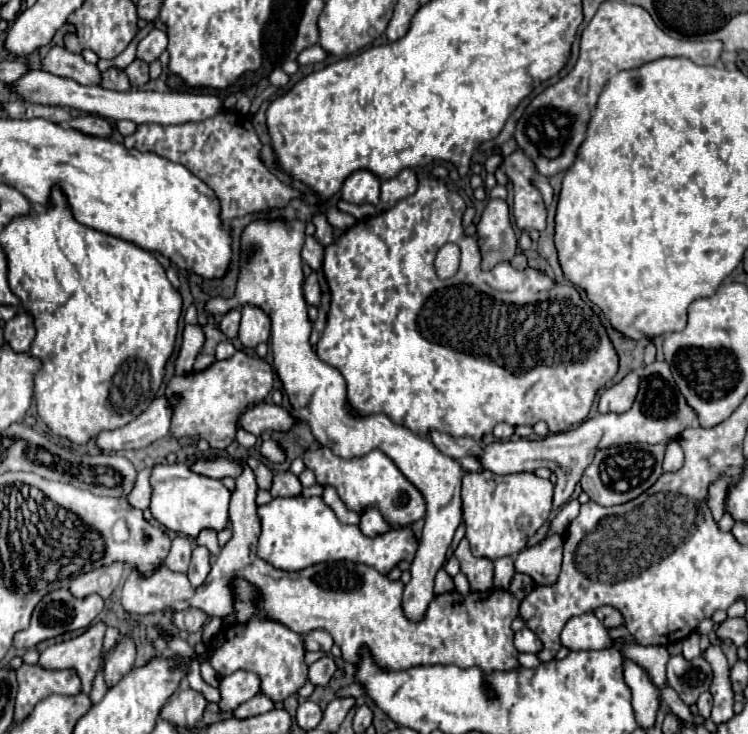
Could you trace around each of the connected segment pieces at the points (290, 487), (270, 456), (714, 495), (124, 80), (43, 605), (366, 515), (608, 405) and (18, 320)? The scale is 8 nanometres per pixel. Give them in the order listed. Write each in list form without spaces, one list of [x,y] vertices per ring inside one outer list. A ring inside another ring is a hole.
[[[275,472],[271,482],[271,496],[301,496],[301,482],[291,472]]]
[[[271,439],[262,442],[260,454],[272,463],[281,463],[285,460],[285,451]]]
[[[721,476],[719,482],[713,482],[713,486],[709,488],[709,508],[713,514],[713,520],[719,522],[721,516],[725,514],[725,496],[727,496],[727,488],[731,486],[731,478]]]
[[[115,66],[109,68],[109,70],[105,70],[105,76],[103,76],[101,86],[107,88],[107,90],[119,90],[119,92],[127,92],[127,90],[131,90],[129,76],[125,74],[125,70],[115,68]]]
[[[63,588],[53,590],[53,592],[45,594],[41,598],[41,602],[35,606],[29,628],[25,628],[25,630],[15,634],[13,646],[19,648],[19,650],[27,650],[27,648],[35,648],[43,640],[61,636],[61,634],[65,634],[69,630],[87,628],[101,610],[103,610],[103,598],[97,596],[97,594],[89,594],[87,598],[75,598],[73,594],[69,594],[69,590],[63,590]]]
[[[369,508],[361,514],[359,528],[365,536],[377,536],[377,534],[385,534],[385,530],[393,530],[393,526],[389,526],[389,522],[385,522],[381,512],[373,510],[373,508]]]
[[[629,372],[619,384],[607,388],[599,398],[599,412],[627,412],[639,390],[639,374]]]
[[[19,310],[19,314],[5,324],[3,332],[5,332],[5,342],[13,348],[13,352],[27,352],[35,336],[33,318],[27,312]]]

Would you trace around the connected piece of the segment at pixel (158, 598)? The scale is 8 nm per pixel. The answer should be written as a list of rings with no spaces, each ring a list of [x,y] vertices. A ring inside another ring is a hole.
[[[245,464],[241,476],[235,480],[237,488],[231,494],[229,522],[233,538],[223,546],[217,560],[211,564],[207,580],[199,588],[191,588],[185,574],[171,572],[167,566],[159,566],[151,576],[143,578],[131,568],[123,590],[121,604],[131,614],[149,614],[163,608],[185,610],[189,606],[203,610],[211,616],[227,616],[233,612],[231,580],[241,576],[253,582],[263,598],[259,602],[259,614],[273,618],[289,626],[297,634],[311,630],[325,630],[333,636],[335,644],[343,648],[343,660],[355,664],[357,650],[367,646],[381,666],[391,670],[407,670],[413,666],[477,666],[483,674],[509,672],[519,668],[519,652],[513,646],[511,622],[519,616],[519,600],[507,590],[491,588],[487,592],[469,592],[467,596],[457,590],[439,594],[431,600],[423,622],[411,622],[401,606],[403,582],[389,580],[385,574],[371,566],[341,560],[329,564],[315,564],[299,572],[277,570],[265,560],[257,558],[257,538],[261,522],[257,516],[257,484],[255,474]]]

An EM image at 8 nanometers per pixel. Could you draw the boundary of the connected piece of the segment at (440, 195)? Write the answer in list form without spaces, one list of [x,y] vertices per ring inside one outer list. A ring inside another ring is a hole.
[[[423,178],[415,194],[399,200],[391,210],[357,220],[349,230],[341,234],[341,238],[331,242],[325,248],[325,258],[323,258],[323,272],[331,290],[331,308],[327,316],[327,326],[315,346],[317,356],[343,374],[347,382],[347,404],[353,414],[357,416],[385,414],[395,424],[405,426],[411,432],[421,434],[421,436],[429,434],[431,430],[437,430],[437,432],[445,432],[451,436],[467,436],[473,440],[481,440],[499,422],[507,422],[511,426],[521,426],[521,424],[533,426],[539,420],[545,420],[551,432],[565,432],[573,426],[579,426],[587,418],[597,390],[605,386],[619,368],[617,352],[613,350],[605,328],[601,326],[593,310],[581,300],[577,288],[571,286],[569,282],[565,282],[563,286],[557,286],[553,280],[545,276],[545,272],[539,272],[533,268],[515,270],[509,262],[501,262],[489,272],[479,270],[479,264],[481,264],[479,246],[473,236],[463,234],[463,226],[461,226],[463,212],[465,212],[465,202],[457,192],[451,192],[443,182],[435,178]],[[447,242],[455,242],[461,248],[461,266],[453,278],[439,280],[435,274],[433,262],[435,262],[437,250]]]

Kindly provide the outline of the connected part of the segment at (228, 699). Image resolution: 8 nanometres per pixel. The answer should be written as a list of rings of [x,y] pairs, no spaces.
[[[233,672],[219,680],[219,692],[221,692],[219,712],[221,714],[231,712],[239,704],[259,694],[259,678],[253,672]]]

